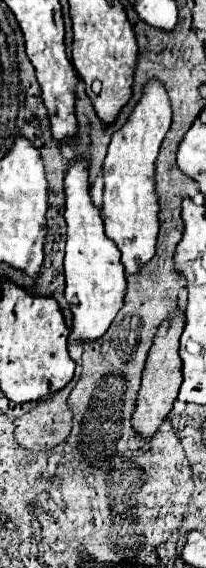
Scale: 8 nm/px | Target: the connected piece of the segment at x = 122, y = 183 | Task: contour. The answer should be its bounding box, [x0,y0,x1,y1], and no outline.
[102,78,170,272]

